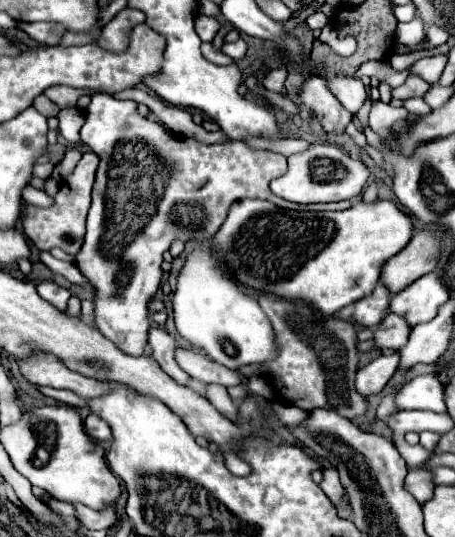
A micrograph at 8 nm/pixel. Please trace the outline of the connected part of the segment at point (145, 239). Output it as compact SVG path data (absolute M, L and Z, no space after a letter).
M94 95L84 115L86 123L80 131L80 139L100 157L100 165L96 171L92 205L86 219L86 237L80 253L76 255L76 265L96 289L94 305L98 331L118 345L118 349L122 349L126 355L138 357L144 353L144 343L150 329L146 301L158 291L162 283L162 253L170 249L172 241L208 241L224 223L230 205L240 199L264 199L282 209L300 209L302 205L282 201L270 193L268 183L274 177L286 173L284 155L272 151L254 151L242 141L206 145L194 137L178 139L160 123L140 117L136 113L134 101L118 101L110 95Z

